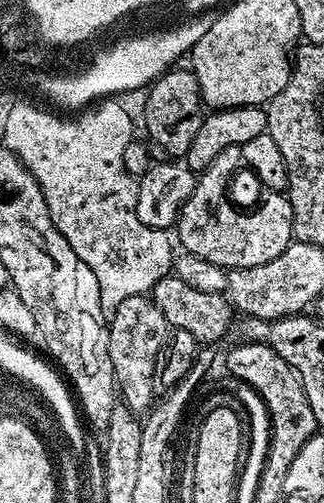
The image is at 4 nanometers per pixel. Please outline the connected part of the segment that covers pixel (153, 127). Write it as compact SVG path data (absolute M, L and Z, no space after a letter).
M175 66L163 73L158 80L147 88L148 101L145 105L142 127L151 135L150 143L164 148L171 158L186 157L189 146L201 130L201 122L205 115L203 95L199 92L199 83L194 72L183 66Z

